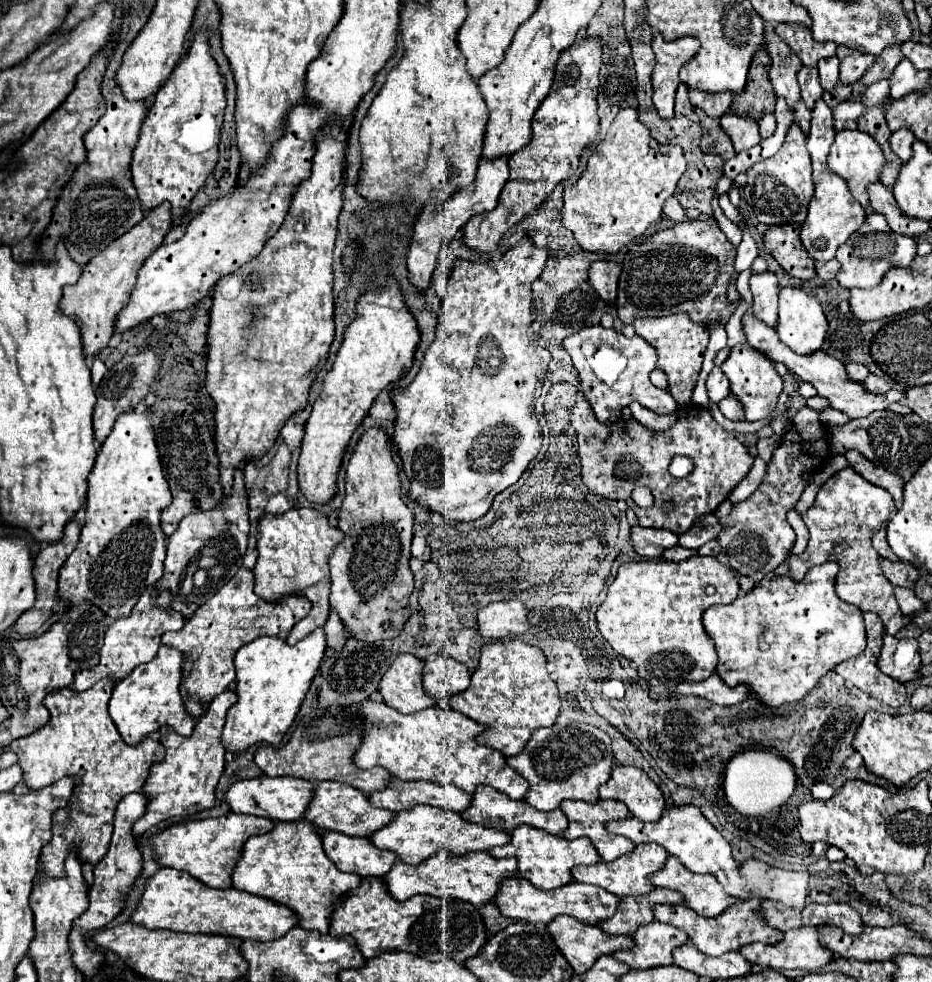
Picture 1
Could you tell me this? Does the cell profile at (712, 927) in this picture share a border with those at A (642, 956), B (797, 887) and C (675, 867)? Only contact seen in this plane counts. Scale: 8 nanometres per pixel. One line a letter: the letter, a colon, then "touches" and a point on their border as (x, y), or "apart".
A: touches (673, 926)
B: touches (750, 898)
C: touches (706, 916)

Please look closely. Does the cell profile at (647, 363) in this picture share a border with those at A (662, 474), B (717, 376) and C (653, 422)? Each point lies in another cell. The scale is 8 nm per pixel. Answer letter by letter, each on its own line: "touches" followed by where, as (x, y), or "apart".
A: touches (595, 415)
B: apart
C: touches (651, 409)

